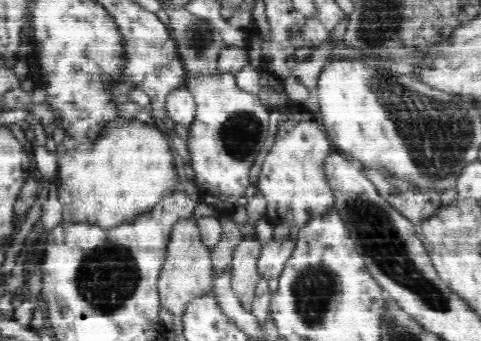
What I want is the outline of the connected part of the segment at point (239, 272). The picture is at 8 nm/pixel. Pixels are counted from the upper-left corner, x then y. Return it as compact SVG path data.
M244 237L236 244L230 264L233 292L241 301L243 308L248 311L255 296L255 287L261 279L257 271L261 246L262 242L257 237Z

